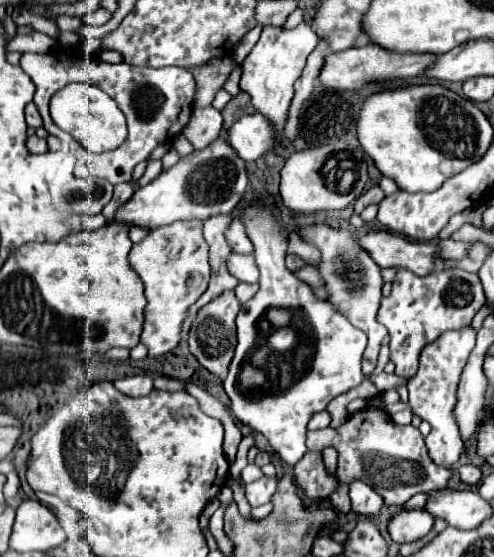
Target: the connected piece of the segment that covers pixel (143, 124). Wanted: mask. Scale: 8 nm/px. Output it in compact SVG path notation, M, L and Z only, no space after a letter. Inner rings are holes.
M24 52L20 58L22 70L32 78L36 84L36 94L34 94L34 104L38 106L44 128L48 134L58 136L62 142L70 142L70 150L76 152L76 176L82 176L86 180L94 178L104 178L112 184L122 184L130 182L132 170L138 162L146 160L148 154L158 146L170 142L174 136L182 132L182 128L188 124L190 114L192 114L192 102L196 94L196 84L194 76L188 70L180 70L174 66L152 70L152 68L136 68L128 66L126 62L120 64L110 64L102 62L96 57L81 58L76 57L71 52L48 52L48 54L34 54L34 52ZM70 82L86 82L86 84L100 84L100 88L116 100L118 108L124 112L128 120L128 138L122 146L116 150L104 152L104 154L88 154L84 146L80 146L76 140L72 140L70 134L64 134L54 122L50 122L48 114L48 102L50 98L64 88Z

